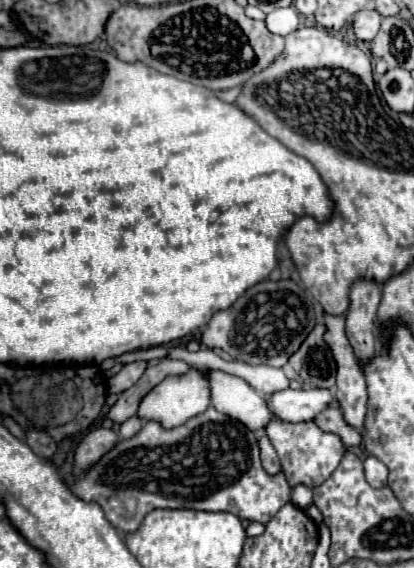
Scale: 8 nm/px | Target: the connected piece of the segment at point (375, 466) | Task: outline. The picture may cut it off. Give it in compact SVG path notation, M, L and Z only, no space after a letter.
M369 456L365 460L365 478L373 488L387 486L387 476L389 476L389 470L387 470L387 466L383 462L379 462L373 456Z

